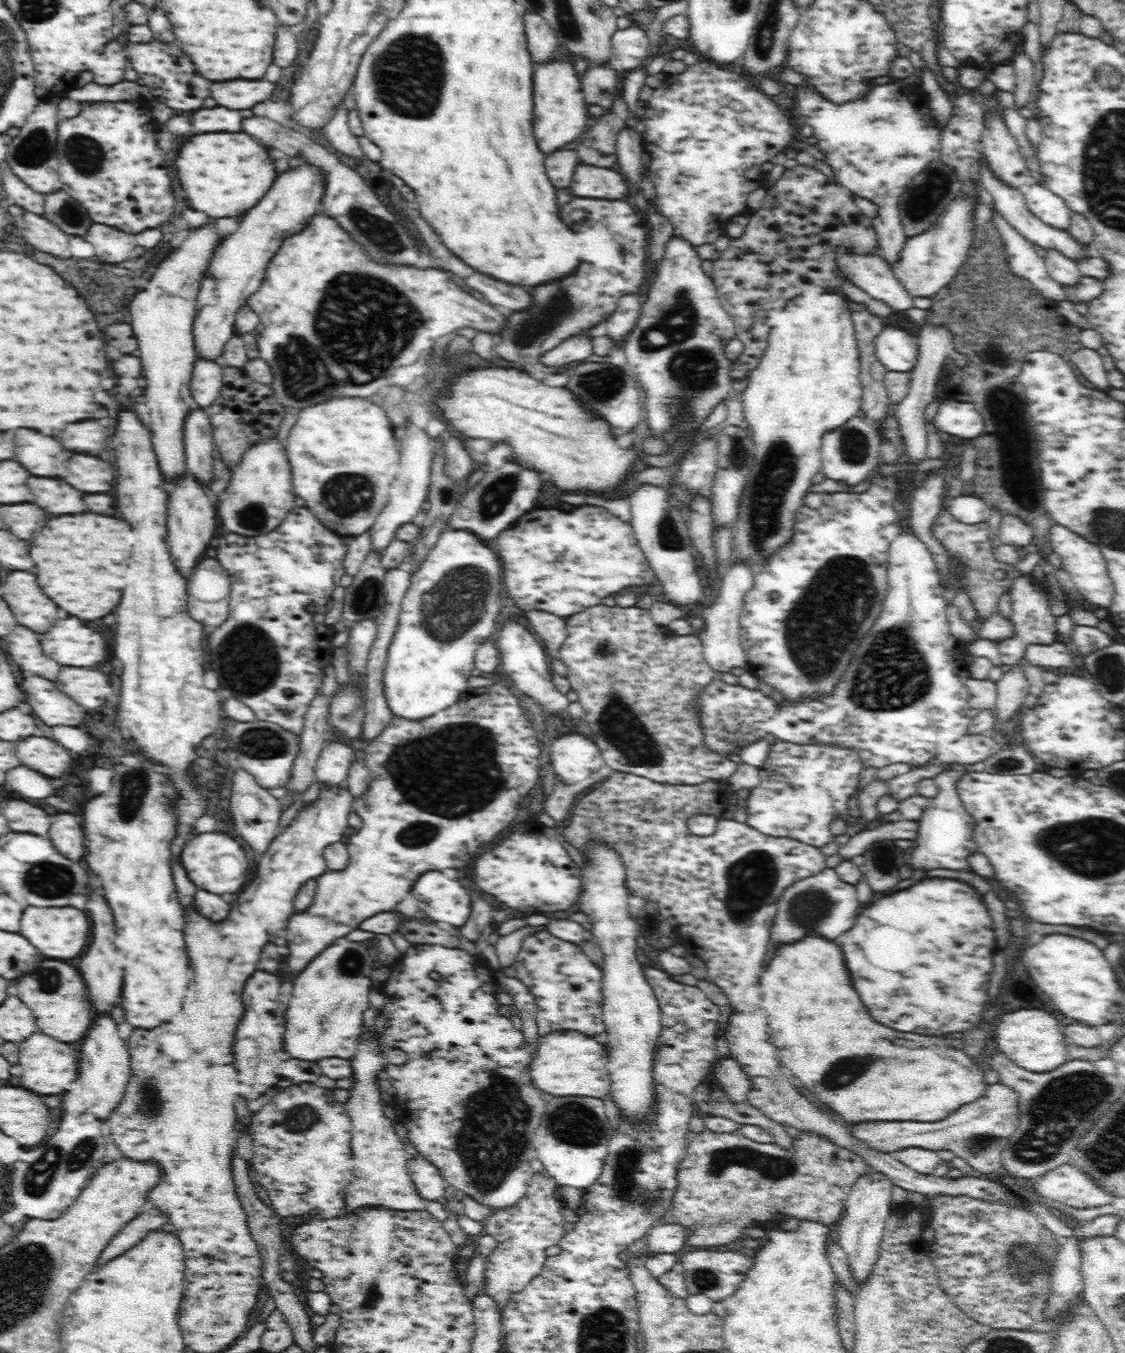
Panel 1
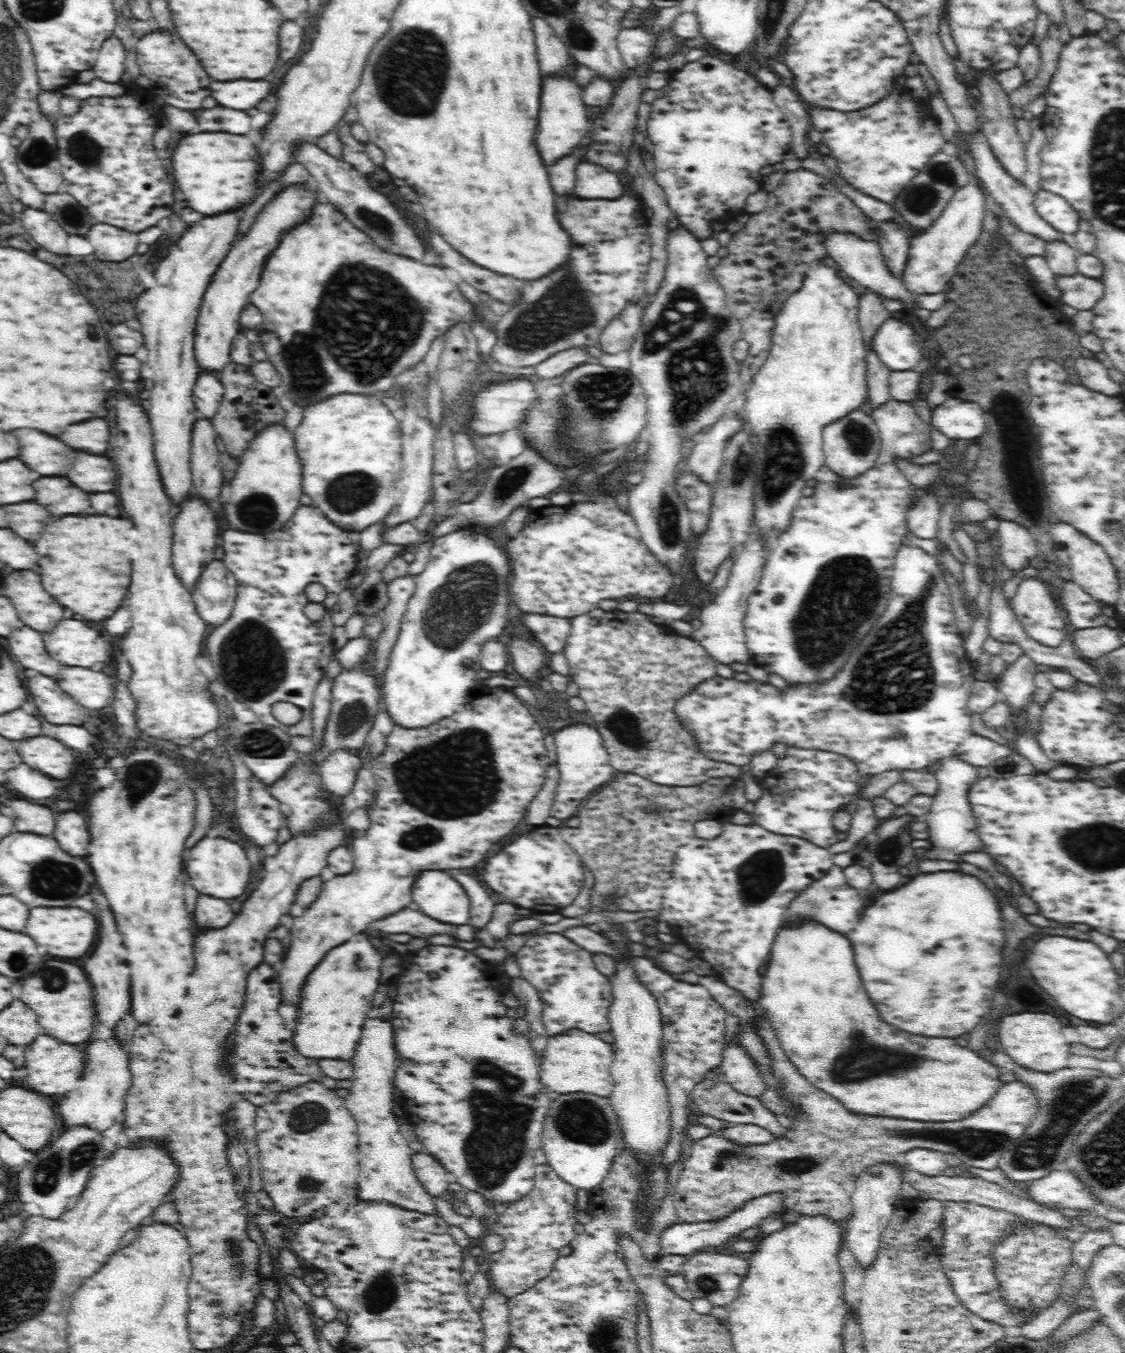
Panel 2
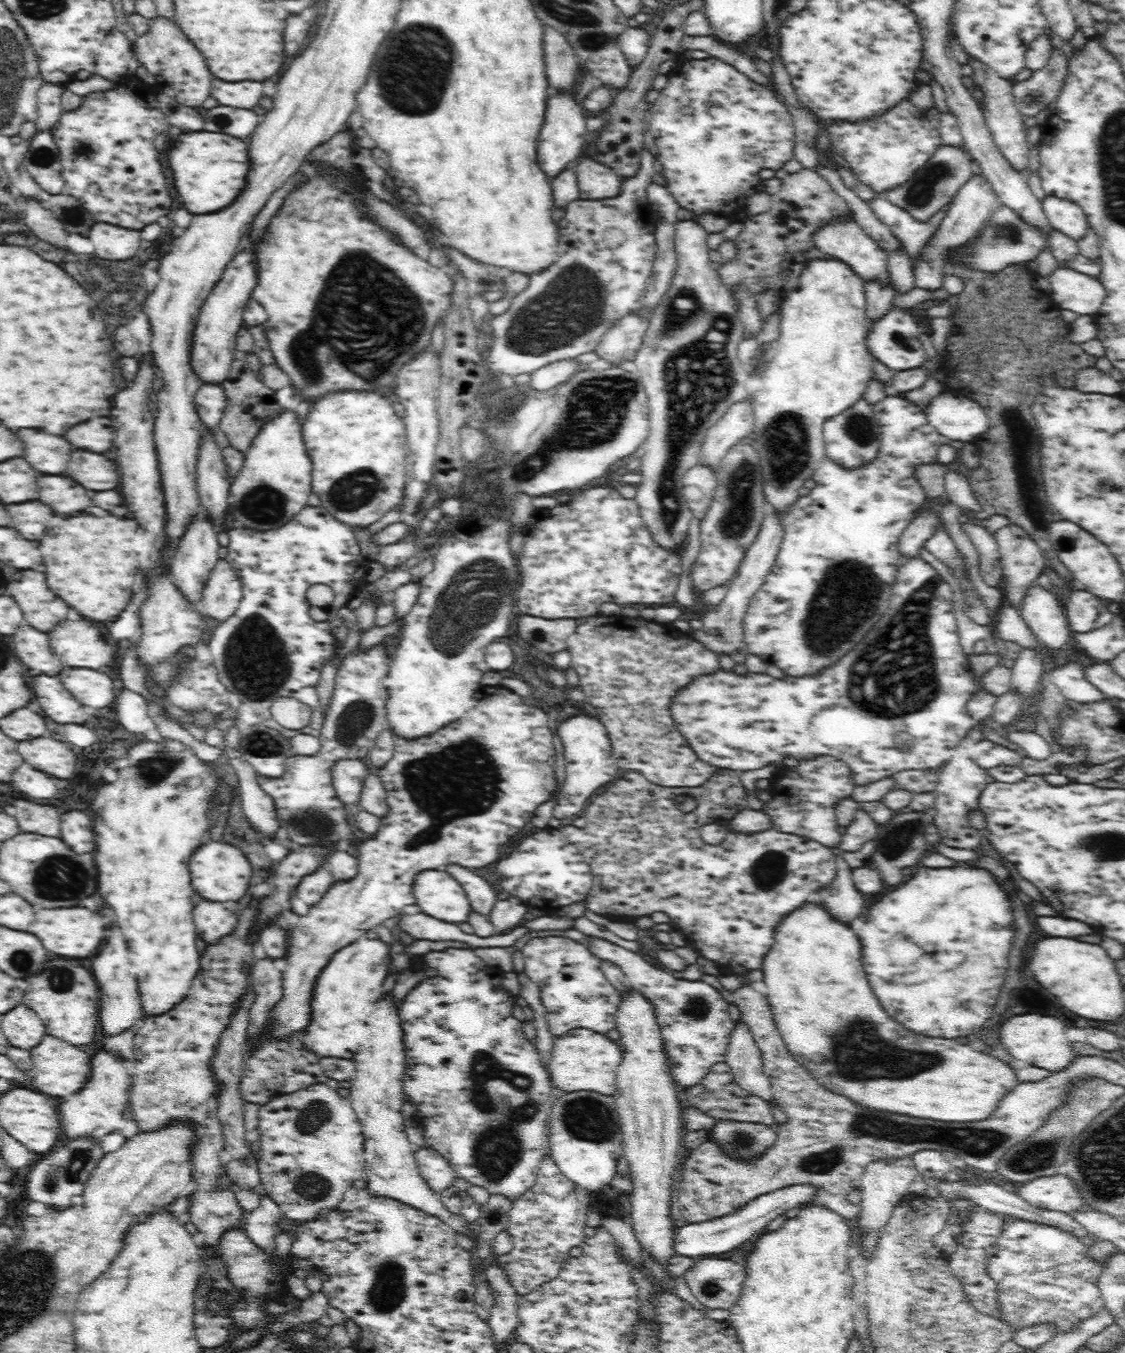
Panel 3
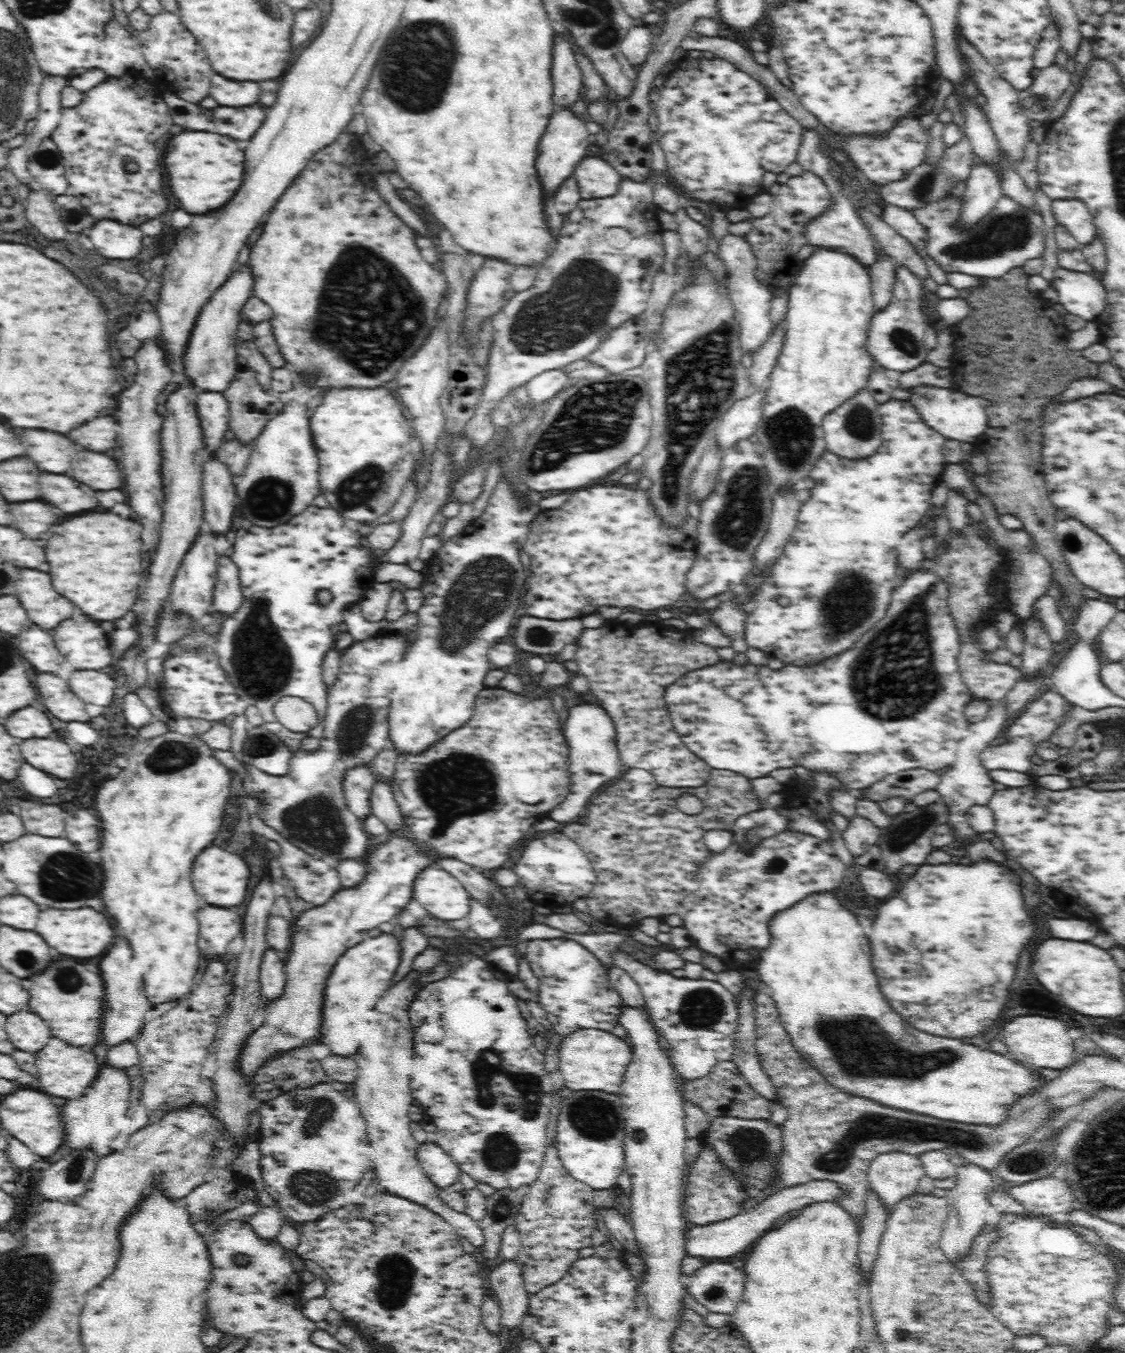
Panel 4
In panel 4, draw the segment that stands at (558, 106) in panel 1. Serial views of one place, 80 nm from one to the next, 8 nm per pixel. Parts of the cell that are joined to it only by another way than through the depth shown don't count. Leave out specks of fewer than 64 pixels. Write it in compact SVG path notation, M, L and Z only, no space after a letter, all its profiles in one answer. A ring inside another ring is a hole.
M560 110L550 117L549 123L543 132L539 140L540 146L538 146L538 158L536 158L536 164L538 164L538 176L542 176L542 184L546 184L546 190L548 192L546 197L553 196L562 183L568 178L574 176L574 172L577 168L577 164L584 158L586 158L586 150L588 150L588 130L586 124L576 118L570 110Z

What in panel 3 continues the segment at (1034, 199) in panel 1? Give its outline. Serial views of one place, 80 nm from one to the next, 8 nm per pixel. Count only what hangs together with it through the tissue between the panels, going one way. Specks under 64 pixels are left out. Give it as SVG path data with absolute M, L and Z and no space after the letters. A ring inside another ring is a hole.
M1047 196L1042 203L1048 222L1056 231L1074 240L1083 239L1090 228L1083 208L1071 200Z

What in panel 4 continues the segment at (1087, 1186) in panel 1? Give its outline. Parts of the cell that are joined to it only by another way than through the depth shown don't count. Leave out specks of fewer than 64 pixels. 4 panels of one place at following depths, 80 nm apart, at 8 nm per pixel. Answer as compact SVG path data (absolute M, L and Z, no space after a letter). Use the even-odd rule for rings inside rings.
M1046 1177L1004 1189L1027 1214L1056 1216L1072 1211L1075 1196L1068 1183Z

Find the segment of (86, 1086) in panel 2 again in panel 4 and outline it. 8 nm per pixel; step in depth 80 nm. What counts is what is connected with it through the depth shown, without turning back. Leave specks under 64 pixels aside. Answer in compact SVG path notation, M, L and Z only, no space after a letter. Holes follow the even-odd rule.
M104 1066L95 1080L96 1082L90 1084L90 1088L85 1090L84 1096L78 1096L78 1100L66 1102L66 1106L62 1108L62 1120L66 1126L66 1145L71 1150L90 1149L90 1151L96 1151L102 1158L112 1152L110 1144L120 1134L118 1122L126 1116L130 1108L132 1088L126 1073L110 1066Z

